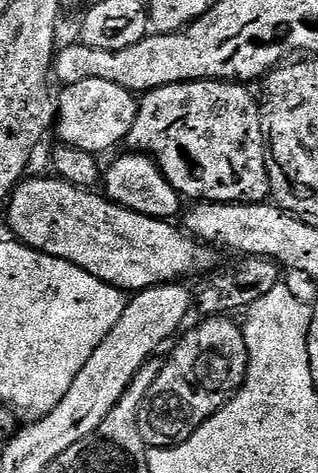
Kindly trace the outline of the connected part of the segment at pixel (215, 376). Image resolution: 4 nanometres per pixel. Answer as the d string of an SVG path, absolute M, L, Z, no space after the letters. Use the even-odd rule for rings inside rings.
M208 318L203 321L205 324L198 325L193 332L185 331L179 337L180 345L173 350L172 357L167 357L162 374L158 374L147 401L140 410L142 438L149 449L173 448L189 440L243 386L248 376L248 347L244 328L232 320L235 319Z

